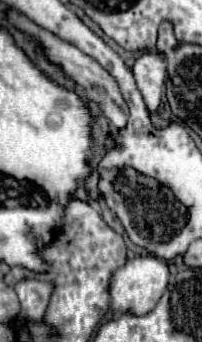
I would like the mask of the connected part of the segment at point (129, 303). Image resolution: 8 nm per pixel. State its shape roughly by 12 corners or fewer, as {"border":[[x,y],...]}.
{"border":[[136,256],[114,272],[116,314],[148,314],[164,294],[168,264]]}

